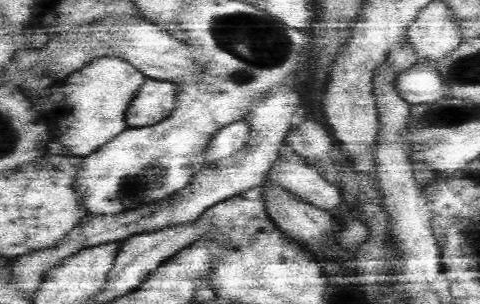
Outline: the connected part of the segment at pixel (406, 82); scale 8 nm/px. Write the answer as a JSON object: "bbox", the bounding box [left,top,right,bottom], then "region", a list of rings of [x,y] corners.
{"bbox":[394,64,448,103],"region":[[[422,64],[414,65],[402,73],[398,73],[394,82],[399,97],[405,98],[407,103],[435,102],[445,96],[448,87],[443,84],[441,76]]]}

